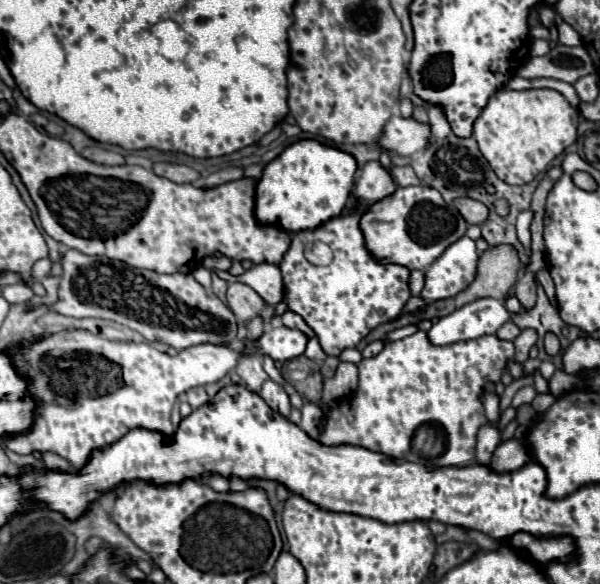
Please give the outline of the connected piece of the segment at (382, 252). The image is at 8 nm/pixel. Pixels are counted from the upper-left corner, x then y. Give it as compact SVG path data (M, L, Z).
M399 186L393 196L371 204L359 220L365 238L365 248L379 264L399 264L409 270L427 270L453 242L457 242L467 222L463 216L445 204L441 194L431 186Z

